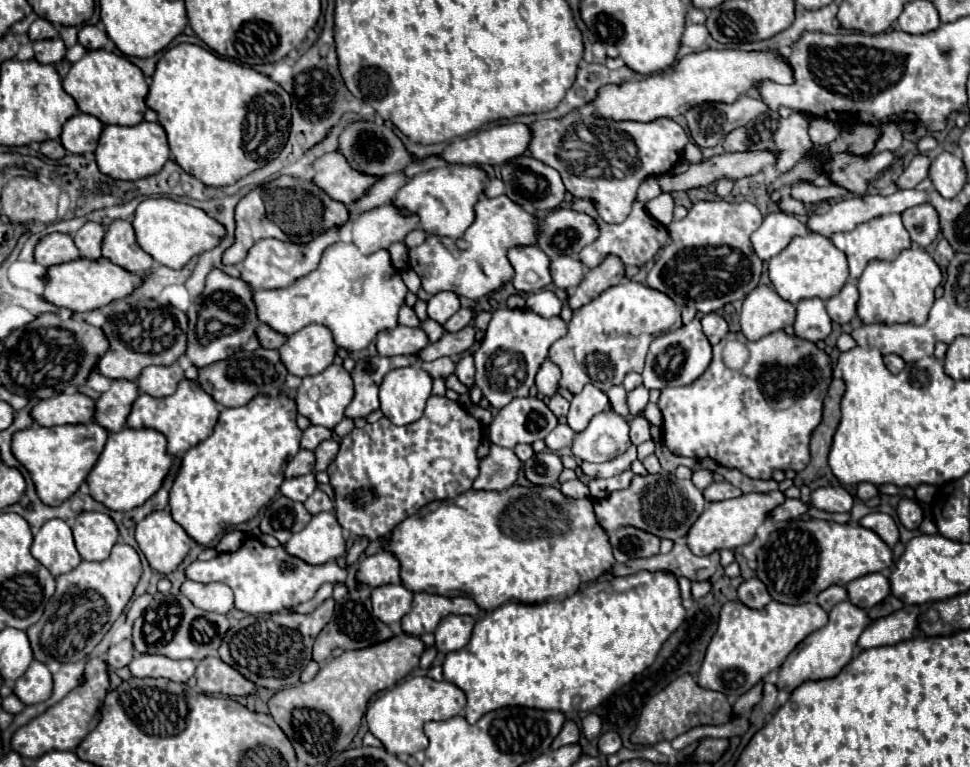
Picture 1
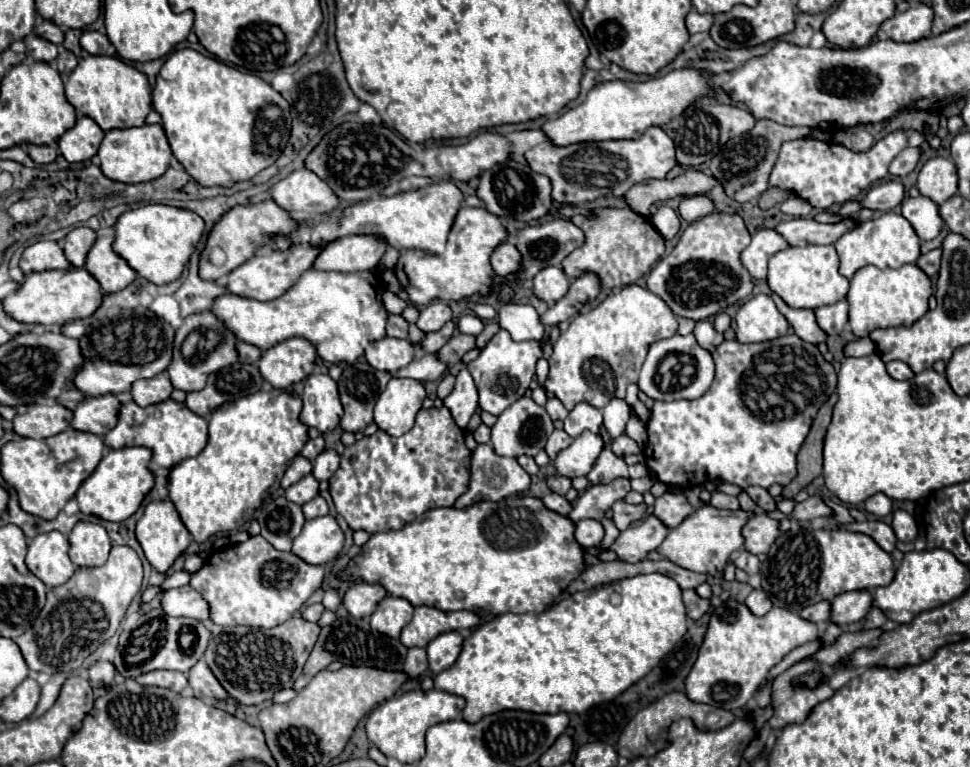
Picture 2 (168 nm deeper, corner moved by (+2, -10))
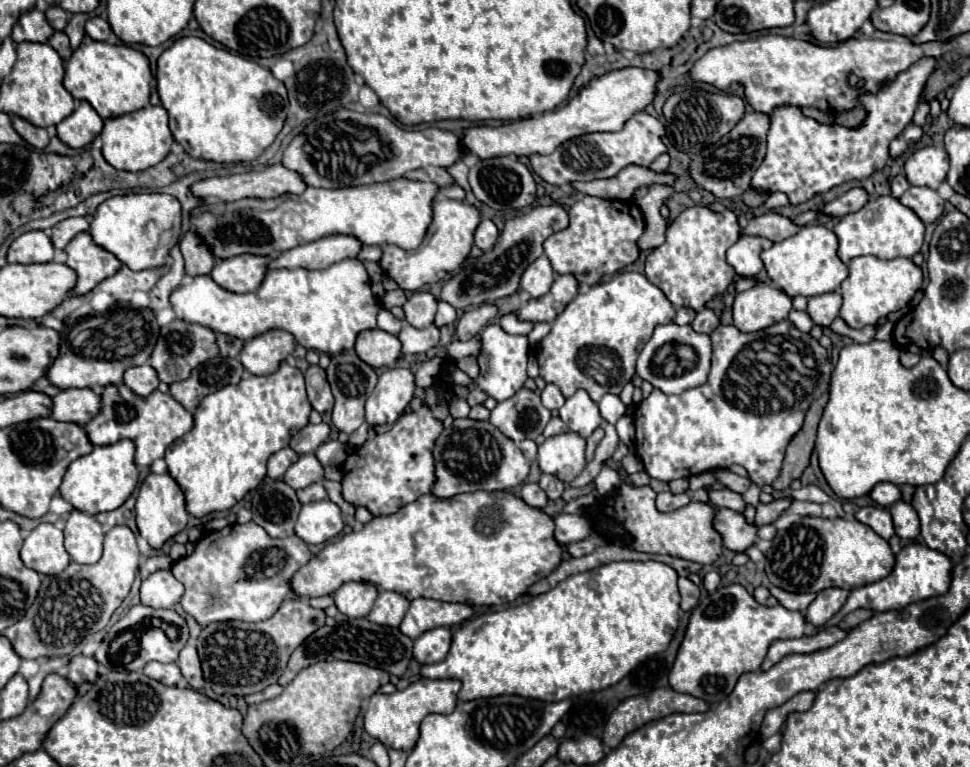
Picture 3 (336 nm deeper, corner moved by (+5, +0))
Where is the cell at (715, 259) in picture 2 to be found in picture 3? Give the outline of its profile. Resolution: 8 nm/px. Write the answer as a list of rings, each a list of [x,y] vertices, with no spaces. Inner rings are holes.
[[[690,207],[684,209],[666,229],[666,241],[652,249],[646,257],[646,277],[652,285],[664,291],[664,295],[670,299],[674,307],[692,307],[694,311],[700,311],[706,307],[706,303],[724,293],[726,287],[734,279],[734,269],[726,263],[726,251],[740,239],[740,225],[738,219],[732,211],[722,211],[722,213],[712,213],[706,207]]]

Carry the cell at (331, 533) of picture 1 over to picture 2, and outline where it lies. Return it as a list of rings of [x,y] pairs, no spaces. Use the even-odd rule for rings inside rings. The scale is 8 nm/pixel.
[[[325,515],[305,523],[301,535],[293,541],[293,555],[299,555],[305,563],[325,565],[331,563],[343,549],[345,537],[335,517]]]

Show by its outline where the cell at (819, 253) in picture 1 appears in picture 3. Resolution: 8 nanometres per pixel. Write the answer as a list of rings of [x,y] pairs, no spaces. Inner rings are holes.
[[[812,223],[812,225],[800,227],[796,235],[780,243],[774,243],[760,257],[764,261],[770,281],[776,287],[780,287],[786,295],[812,297],[812,295],[824,295],[824,293],[836,291],[840,283],[848,277],[848,267],[840,261],[836,251],[838,251],[838,241],[834,231],[828,229],[826,225]]]

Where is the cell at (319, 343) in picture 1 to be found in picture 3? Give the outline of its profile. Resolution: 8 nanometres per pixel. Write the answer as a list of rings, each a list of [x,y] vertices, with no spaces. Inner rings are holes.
[[[272,329],[244,343],[240,351],[240,363],[252,375],[270,375],[278,369],[280,361],[292,355],[294,345],[296,341],[288,331]]]

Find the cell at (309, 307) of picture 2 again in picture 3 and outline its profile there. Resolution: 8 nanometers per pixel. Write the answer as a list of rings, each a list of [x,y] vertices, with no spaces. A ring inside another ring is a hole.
[[[344,259],[322,271],[272,269],[256,291],[244,295],[224,291],[210,275],[188,277],[170,293],[170,303],[176,319],[204,325],[214,333],[250,341],[270,329],[282,329],[292,333],[304,349],[326,355],[352,349],[360,331],[376,327],[376,315],[380,311],[380,303],[370,291],[368,273],[356,259]]]

